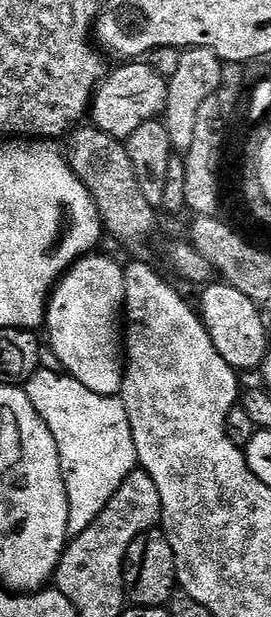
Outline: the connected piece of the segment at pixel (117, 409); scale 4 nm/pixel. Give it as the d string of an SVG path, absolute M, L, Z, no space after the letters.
M38 369L28 379L26 386L29 399L41 415L41 419L49 427L53 439L57 443L57 451L61 459L61 475L65 479L65 491L69 495L69 527L68 538L81 535L105 511L109 499L117 495L117 487L125 483L125 479L139 465L137 447L133 443L133 431L129 427L129 415L125 411L122 400L119 397L106 397L97 395L97 391L89 391L89 387L81 387L77 379L67 376L66 373Z

